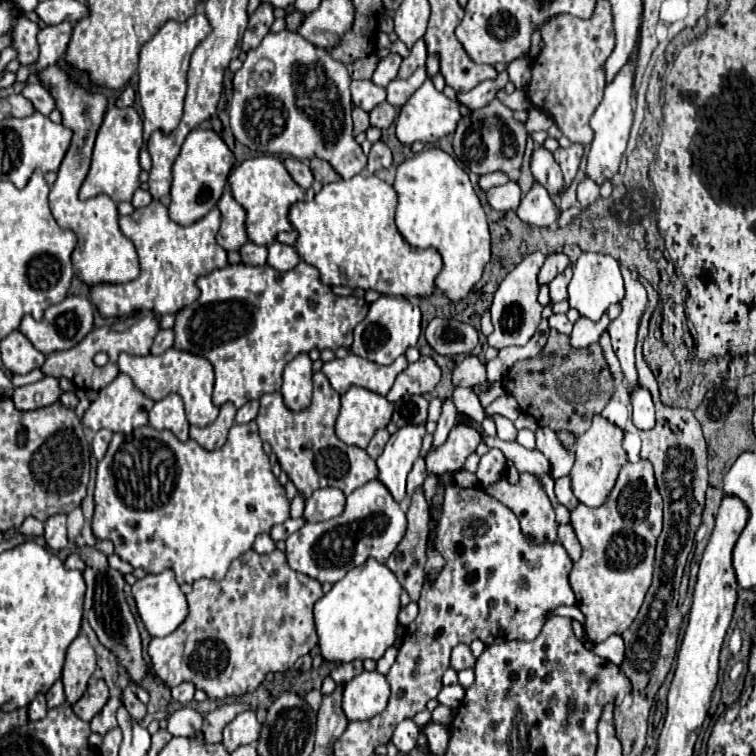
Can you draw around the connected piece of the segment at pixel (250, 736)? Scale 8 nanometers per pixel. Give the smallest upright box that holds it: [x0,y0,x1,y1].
[222,710,260,752]

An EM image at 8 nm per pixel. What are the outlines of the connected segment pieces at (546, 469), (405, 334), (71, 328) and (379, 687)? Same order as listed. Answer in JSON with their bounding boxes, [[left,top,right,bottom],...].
[[456,414,558,510],[352,296,420,364],[20,296,94,356],[342,672,390,720]]

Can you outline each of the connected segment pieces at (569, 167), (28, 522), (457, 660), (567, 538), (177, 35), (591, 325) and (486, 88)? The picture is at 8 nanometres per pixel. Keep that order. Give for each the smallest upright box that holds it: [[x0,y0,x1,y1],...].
[[554,144,582,186],[18,516,44,536],[452,644,476,672],[558,524,582,562],[138,14,210,150],[570,312,608,348],[456,72,508,110]]

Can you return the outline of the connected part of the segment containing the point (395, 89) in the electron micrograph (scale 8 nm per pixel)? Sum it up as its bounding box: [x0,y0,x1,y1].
[386,68,428,108]

